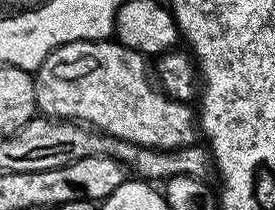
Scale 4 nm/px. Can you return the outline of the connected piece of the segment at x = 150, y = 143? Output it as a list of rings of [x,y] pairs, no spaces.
[[[88,39],[87,41],[75,41],[68,43],[62,47],[56,47],[52,53],[43,61],[43,65],[37,68],[35,72],[35,97],[37,98],[37,110],[42,116],[50,119],[64,119],[80,123],[84,126],[91,127],[95,131],[101,132],[103,135],[110,135],[116,139],[122,139],[128,143],[134,143],[140,147],[147,149],[159,149],[160,151],[174,151],[180,147],[191,147],[198,142],[199,139],[199,119],[195,114],[194,108],[189,103],[180,103],[178,99],[170,99],[160,86],[155,82],[154,76],[151,74],[151,63],[146,56],[140,55],[135,49],[127,49],[122,43],[110,41],[109,39]]]

